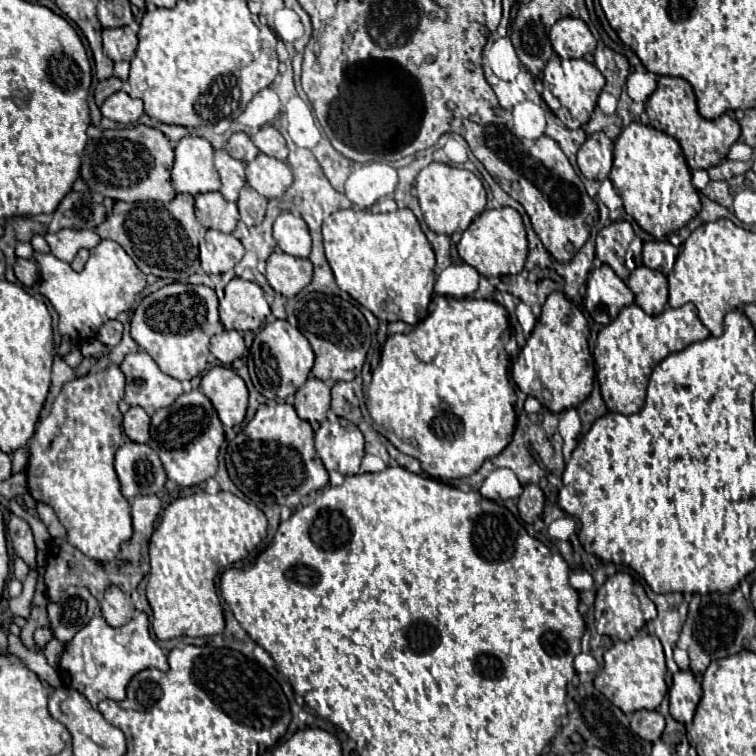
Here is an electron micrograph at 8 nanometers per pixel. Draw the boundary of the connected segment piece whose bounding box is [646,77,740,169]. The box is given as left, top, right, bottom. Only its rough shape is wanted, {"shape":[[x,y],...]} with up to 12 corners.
{"shape":[[658,77],[654,129],[678,141],[690,169],[726,159],[740,137],[730,115],[704,119],[692,85]]}

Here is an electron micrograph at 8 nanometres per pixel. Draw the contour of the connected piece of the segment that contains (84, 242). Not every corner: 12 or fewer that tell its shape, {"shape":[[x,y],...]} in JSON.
{"shape":[[94,231],[48,233],[52,255],[72,259],[78,249],[100,243]]}

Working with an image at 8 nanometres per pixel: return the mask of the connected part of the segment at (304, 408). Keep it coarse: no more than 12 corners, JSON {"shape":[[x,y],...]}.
{"shape":[[310,375],[294,409],[312,425],[326,421],[330,387]]}

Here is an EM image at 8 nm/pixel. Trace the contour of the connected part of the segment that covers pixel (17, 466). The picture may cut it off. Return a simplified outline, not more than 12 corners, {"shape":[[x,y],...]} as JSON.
{"shape":[[28,447],[19,449],[12,458],[12,475],[25,468]]}

